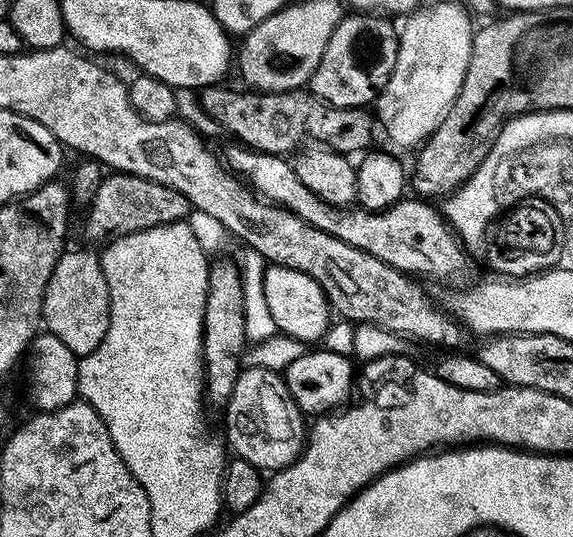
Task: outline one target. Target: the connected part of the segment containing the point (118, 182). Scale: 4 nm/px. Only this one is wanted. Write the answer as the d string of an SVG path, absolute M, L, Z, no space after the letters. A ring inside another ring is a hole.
M112 173L105 177L102 185L98 185L98 193L92 202L87 204L88 216L84 219L84 235L88 239L105 238L104 240L109 237L133 235L151 227L185 222L193 210L192 202L173 187L137 175Z

